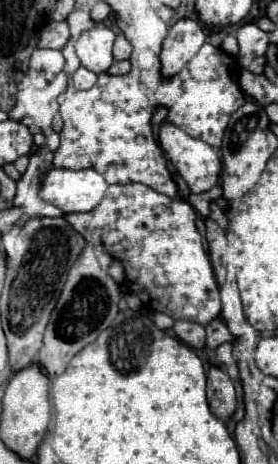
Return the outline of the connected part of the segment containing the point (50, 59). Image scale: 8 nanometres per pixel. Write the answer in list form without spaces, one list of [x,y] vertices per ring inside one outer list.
[[[34,49],[30,59],[30,71],[40,73],[46,77],[54,77],[62,71],[64,57],[56,49]]]

